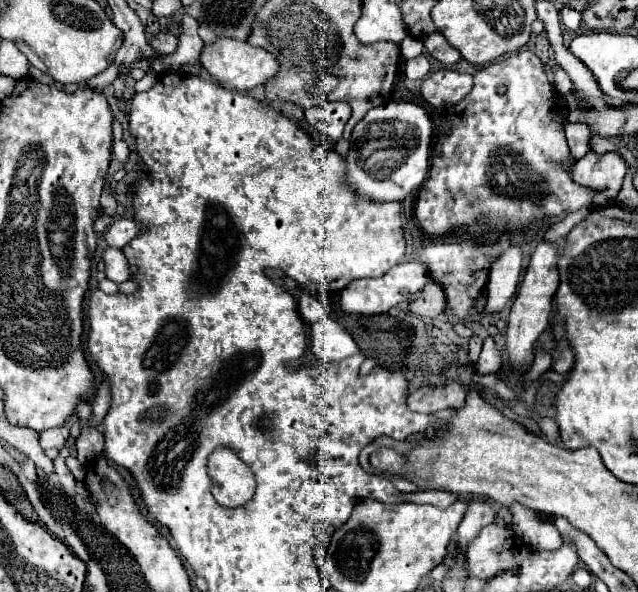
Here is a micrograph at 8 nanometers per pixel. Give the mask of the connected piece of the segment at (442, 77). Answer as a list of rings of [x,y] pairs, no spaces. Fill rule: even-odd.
[[[439,70],[421,82],[421,94],[435,108],[452,108],[473,88],[473,76],[455,70]]]

